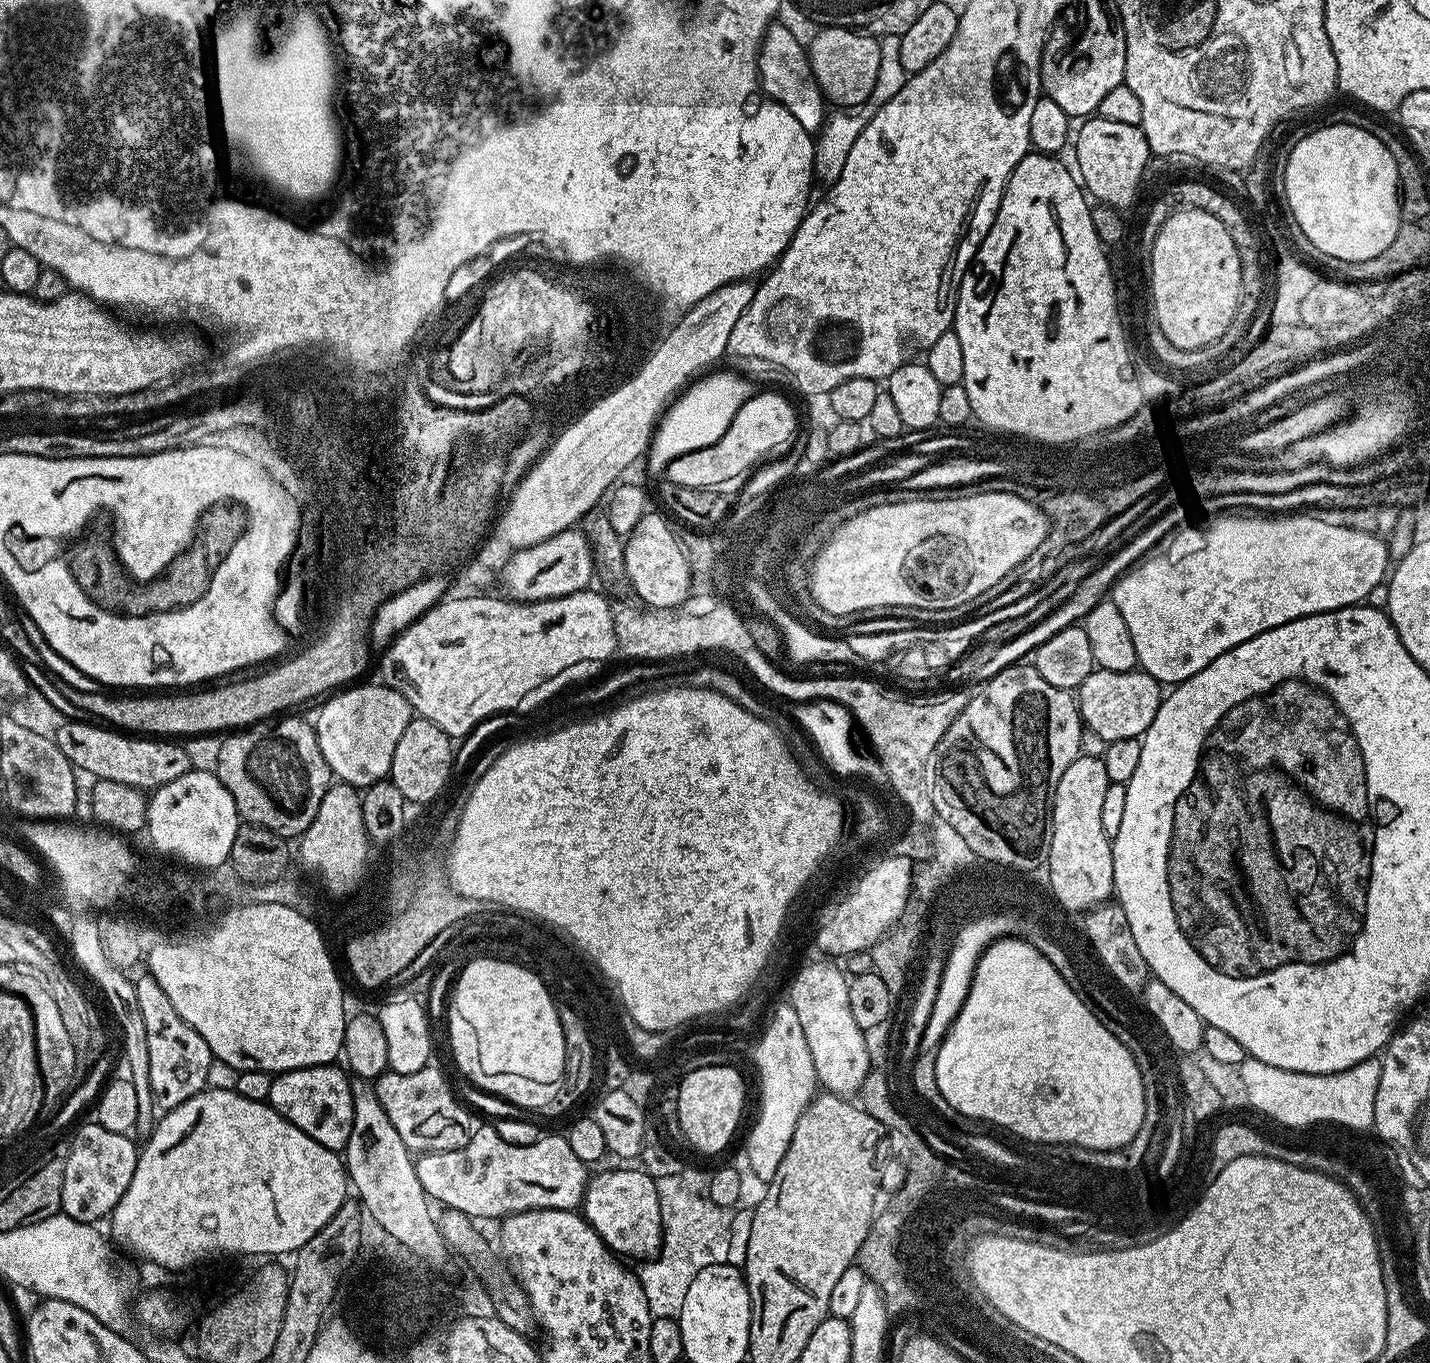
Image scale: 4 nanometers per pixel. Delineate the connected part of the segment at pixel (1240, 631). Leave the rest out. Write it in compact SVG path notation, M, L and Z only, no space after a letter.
M1216 514L1211 517L1212 521L1209 524L1196 524L1193 528L1181 527L1167 541L1168 549L1161 556L1156 556L1153 560L1145 559L1143 563L1136 566L1141 566L1141 568L1133 567L1131 570L1125 571L1111 589L1110 598L1118 606L1118 610L1122 610L1122 618L1126 618L1126 627L1130 630L1130 638L1134 638L1137 665L1159 680L1161 685L1175 686L1181 684L1183 680L1189 680L1206 666L1210 666L1210 662L1214 662L1214 658L1226 654L1234 646L1238 646L1258 634L1294 622L1298 618L1333 612L1339 608L1348 608L1352 604L1367 601L1374 586L1385 583L1386 577L1389 575L1390 557L1387 543L1381 538L1379 540L1375 531L1352 528L1343 522L1331 524L1330 521L1319 520L1316 516L1302 515L1306 514Z

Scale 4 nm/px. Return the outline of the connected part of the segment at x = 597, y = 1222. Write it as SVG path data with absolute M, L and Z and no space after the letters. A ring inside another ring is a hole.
M612 1168L587 1181L582 1197L582 1215L613 1252L624 1256L652 1258L664 1243L662 1206L658 1206L656 1181L647 1171Z

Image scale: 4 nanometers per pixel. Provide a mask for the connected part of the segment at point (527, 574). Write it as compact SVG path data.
M573 526L571 528L567 528L564 532L558 533L556 536L551 536L550 538L546 538L542 542L538 542L534 546L530 546L529 548L522 548L511 553L512 557L509 558L508 561L504 564L504 576L502 572L502 582L504 578L504 588L509 597L513 600L523 600L525 602L530 600L549 600L550 598L562 598L566 594L574 594L575 592L583 592L585 589L589 587L593 583L594 573L595 573L595 562L593 560L593 551L592 551L592 543L588 539L588 537L584 534L583 531L579 527Z

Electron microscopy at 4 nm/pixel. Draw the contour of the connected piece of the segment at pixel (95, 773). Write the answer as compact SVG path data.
M66 720L52 732L62 754L77 770L92 775L93 779L134 785L141 790L155 790L191 771L192 760L181 743L160 738L131 736L100 725Z

